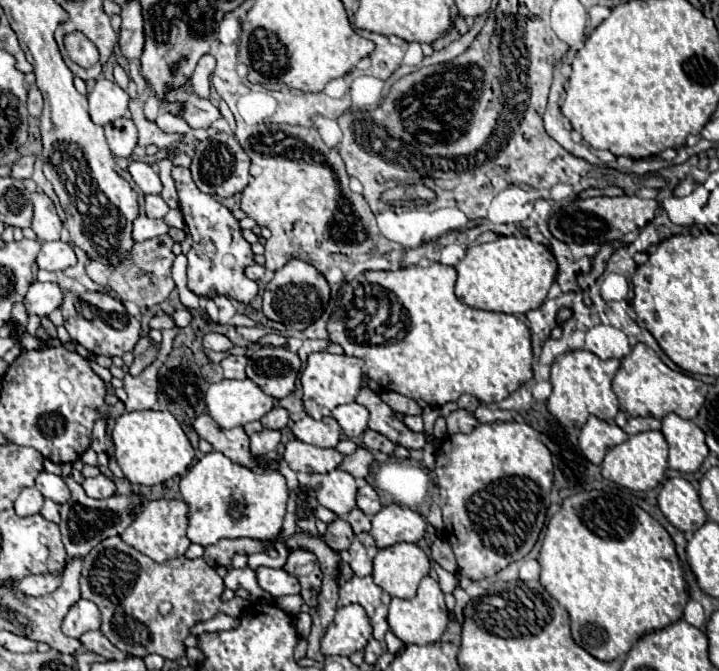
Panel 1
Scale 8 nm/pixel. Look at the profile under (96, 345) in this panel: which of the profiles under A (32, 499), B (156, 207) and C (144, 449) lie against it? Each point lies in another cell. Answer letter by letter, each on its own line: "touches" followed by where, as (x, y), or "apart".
A: apart
B: apart
C: apart

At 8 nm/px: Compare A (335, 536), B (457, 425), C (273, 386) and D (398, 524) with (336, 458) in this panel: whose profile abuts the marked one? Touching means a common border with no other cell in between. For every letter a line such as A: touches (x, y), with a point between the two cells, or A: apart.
A: apart
B: apart
C: apart
D: apart

